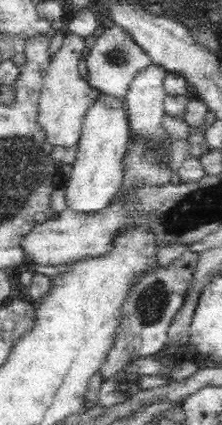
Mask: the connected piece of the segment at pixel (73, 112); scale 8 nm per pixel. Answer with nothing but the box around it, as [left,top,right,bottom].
[35,35,98,147]

